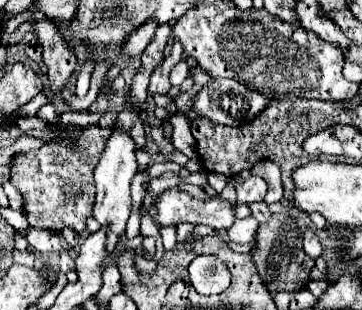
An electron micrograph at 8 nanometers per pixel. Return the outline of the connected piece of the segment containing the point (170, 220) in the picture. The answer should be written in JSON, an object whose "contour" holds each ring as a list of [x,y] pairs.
{"contour":[[[177,187],[167,189],[157,201],[157,221],[161,227],[177,223],[209,225],[215,231],[225,231],[233,225],[233,205],[221,197],[203,201],[179,191]]]}

